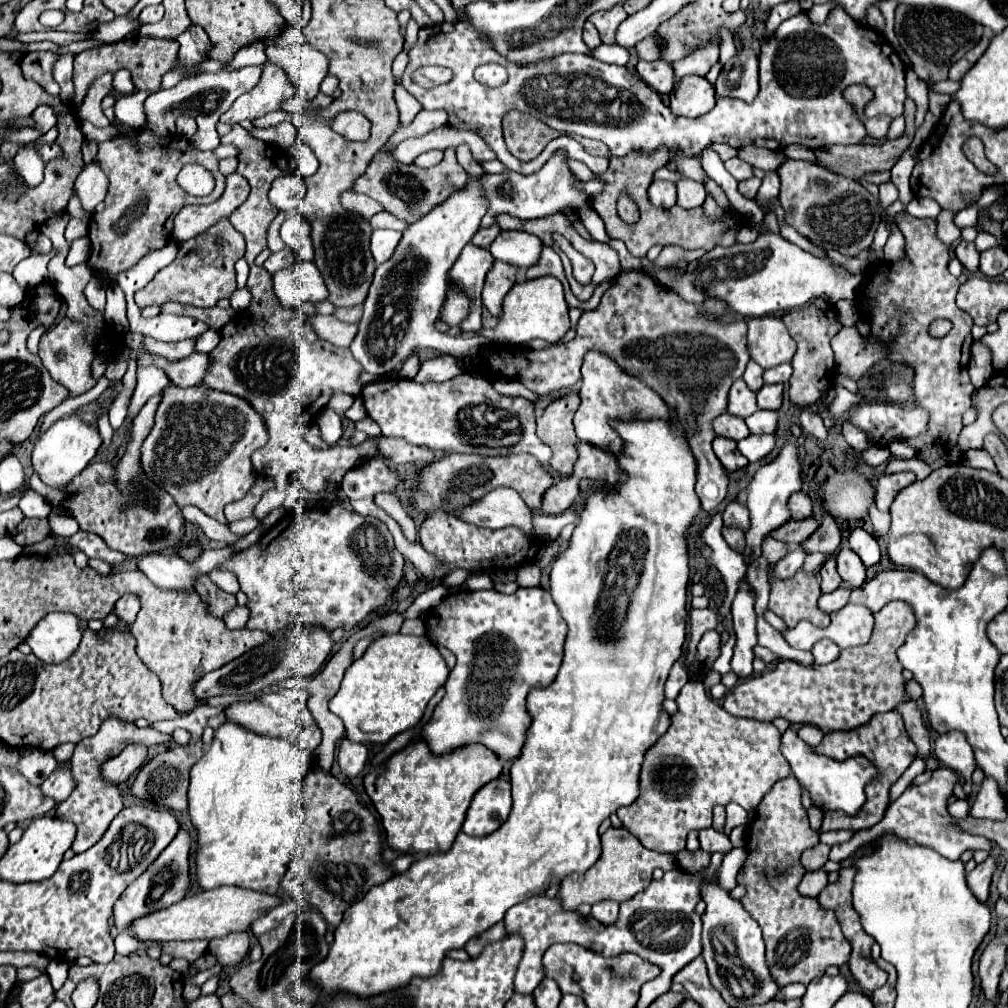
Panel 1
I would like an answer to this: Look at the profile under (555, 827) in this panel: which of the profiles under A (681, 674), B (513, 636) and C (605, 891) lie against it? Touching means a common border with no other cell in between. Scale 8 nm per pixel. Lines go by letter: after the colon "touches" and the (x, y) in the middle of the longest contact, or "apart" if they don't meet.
A: touches (666, 680)
B: touches (555, 676)
C: touches (588, 867)

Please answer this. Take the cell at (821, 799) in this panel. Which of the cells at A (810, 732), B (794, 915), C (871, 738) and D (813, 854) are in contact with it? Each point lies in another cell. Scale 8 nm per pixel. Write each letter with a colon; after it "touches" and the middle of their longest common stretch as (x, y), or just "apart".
A: touches (803, 740)
B: touches (796, 779)
C: touches (865, 784)
D: apart

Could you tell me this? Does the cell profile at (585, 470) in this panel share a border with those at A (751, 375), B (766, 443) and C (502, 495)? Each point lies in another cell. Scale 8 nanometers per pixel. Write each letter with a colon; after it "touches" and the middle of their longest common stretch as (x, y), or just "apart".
A: apart
B: apart
C: apart

